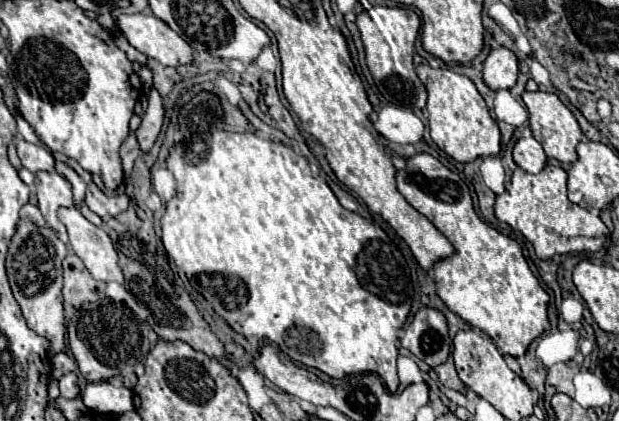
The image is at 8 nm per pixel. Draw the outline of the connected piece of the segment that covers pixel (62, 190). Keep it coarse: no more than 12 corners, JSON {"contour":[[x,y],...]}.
{"contour":[[48,171],[36,173],[38,207],[46,223],[68,245],[66,227],[56,217],[72,207],[72,187]]}

